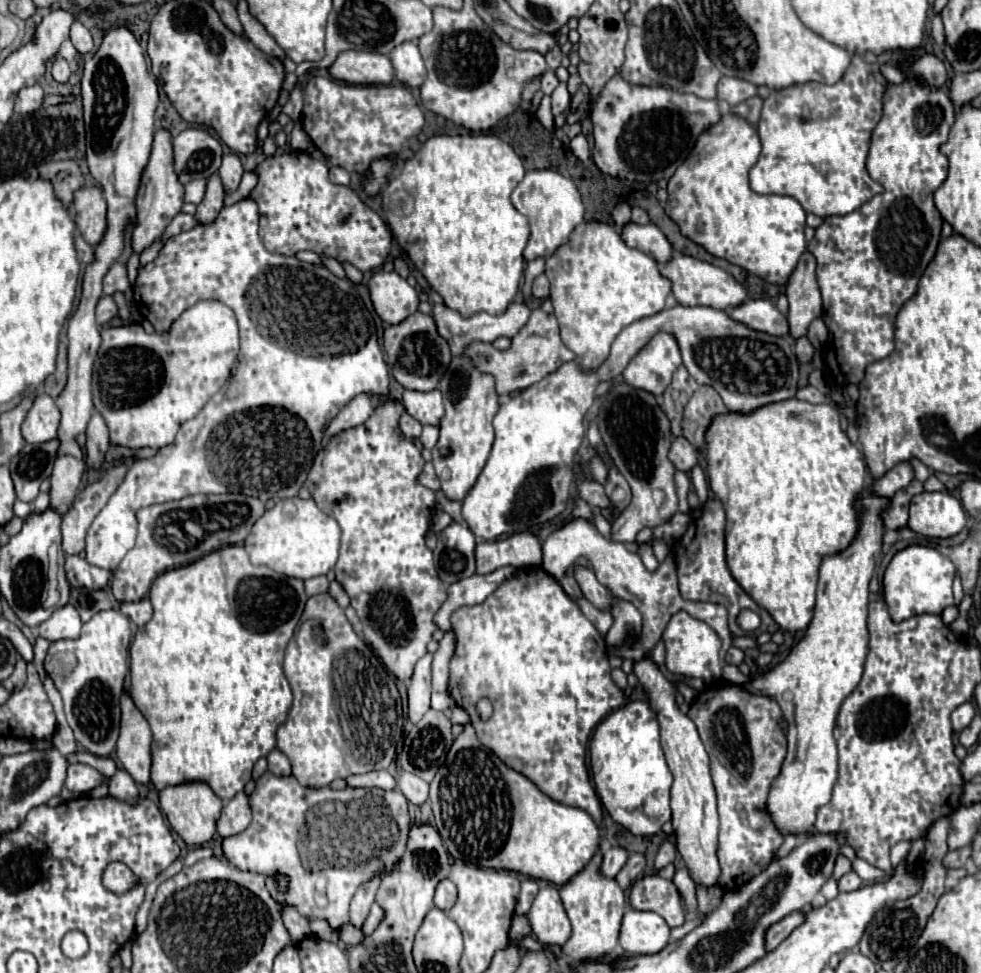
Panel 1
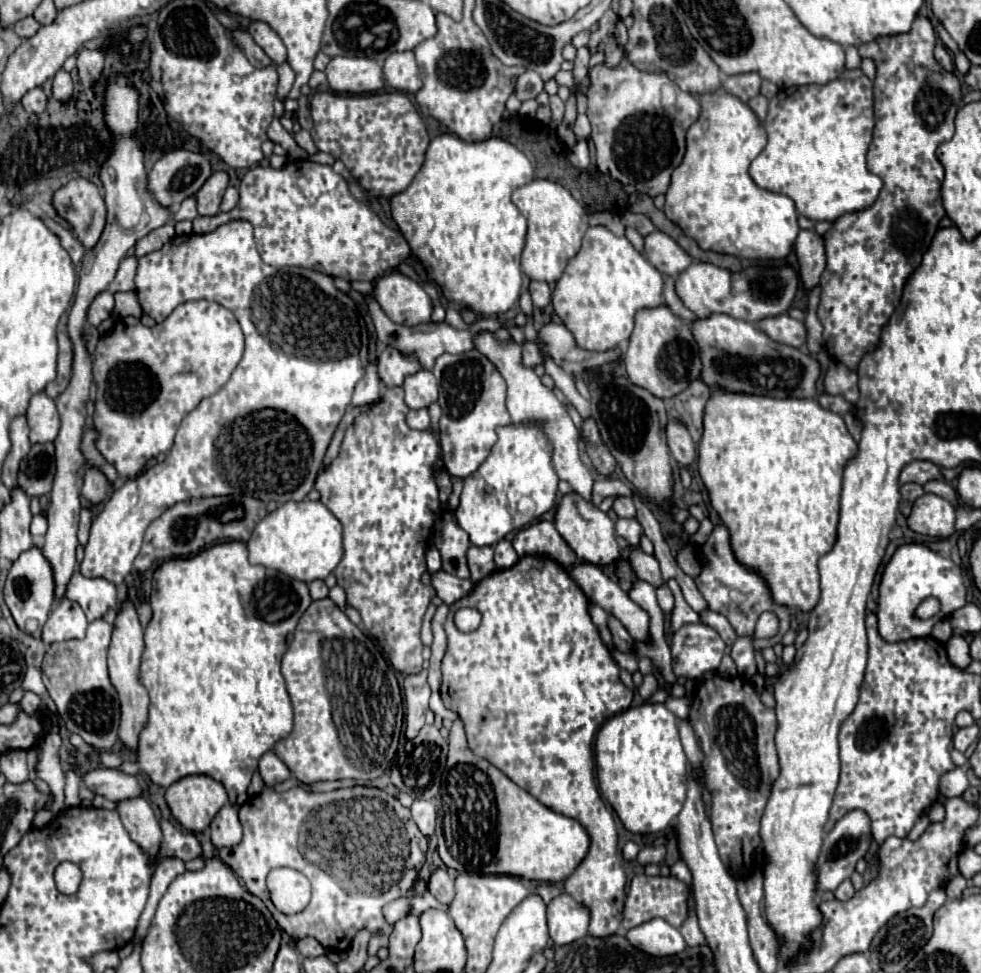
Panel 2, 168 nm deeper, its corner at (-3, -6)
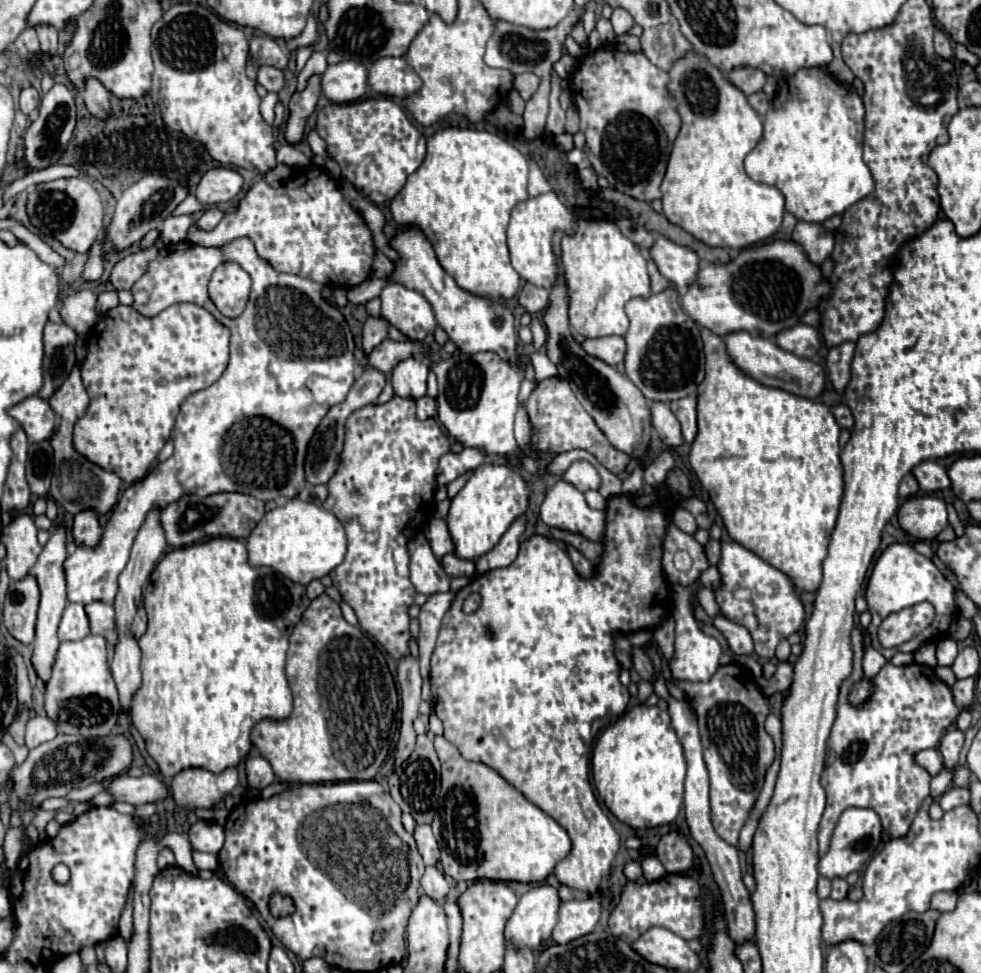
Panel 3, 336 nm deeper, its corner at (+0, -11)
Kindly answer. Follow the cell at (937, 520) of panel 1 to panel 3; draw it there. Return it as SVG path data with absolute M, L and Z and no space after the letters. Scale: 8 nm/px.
M916 494L898 510L898 524L914 538L934 540L948 524L946 502L938 496Z

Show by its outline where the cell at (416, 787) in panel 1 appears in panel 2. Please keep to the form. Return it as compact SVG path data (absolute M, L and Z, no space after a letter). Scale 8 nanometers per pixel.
M423 799L413 801L411 815L413 815L415 825L419 827L419 831L425 837L435 835L435 817L437 817L437 813L435 813L435 807L433 807L431 801L423 801Z

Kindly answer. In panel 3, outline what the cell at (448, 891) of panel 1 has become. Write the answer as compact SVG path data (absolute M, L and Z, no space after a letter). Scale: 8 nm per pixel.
M428 866L422 880L420 880L422 888L424 888L424 894L436 902L442 902L448 894L448 882L444 878L444 874L436 868L436 866Z

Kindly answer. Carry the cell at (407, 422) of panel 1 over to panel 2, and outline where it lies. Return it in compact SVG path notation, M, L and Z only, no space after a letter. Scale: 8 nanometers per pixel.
M411 409L409 415L407 415L407 425L411 429L429 429L431 427L431 421L429 421L429 411L427 409Z

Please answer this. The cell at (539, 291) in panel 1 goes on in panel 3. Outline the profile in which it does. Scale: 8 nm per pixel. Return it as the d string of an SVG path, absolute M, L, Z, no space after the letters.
M524 284L518 300L520 304L530 312L530 314L536 314L536 312L544 312L548 308L548 298L550 298L550 292L544 290L544 288L538 288L534 284Z

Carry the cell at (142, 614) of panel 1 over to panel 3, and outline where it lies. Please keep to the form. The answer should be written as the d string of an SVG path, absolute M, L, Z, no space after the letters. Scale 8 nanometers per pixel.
M140 606L138 614L134 618L134 636L140 638L144 632L146 632L146 610Z

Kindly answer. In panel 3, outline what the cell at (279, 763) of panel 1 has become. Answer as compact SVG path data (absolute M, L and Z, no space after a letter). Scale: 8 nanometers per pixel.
M252 754L246 760L246 776L248 776L250 788L256 788L256 790L264 790L266 786L270 786L276 780L276 774L274 774L270 762L266 758L262 758L260 754Z

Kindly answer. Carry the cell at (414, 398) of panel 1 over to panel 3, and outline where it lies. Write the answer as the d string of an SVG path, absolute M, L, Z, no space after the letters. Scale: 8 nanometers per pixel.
M408 358L402 366L396 366L392 372L392 386L400 398L420 400L426 396L426 378L428 366L418 358Z

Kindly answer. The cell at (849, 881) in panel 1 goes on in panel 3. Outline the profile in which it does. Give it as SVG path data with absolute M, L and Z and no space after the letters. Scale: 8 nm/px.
M834 878L832 880L832 894L830 894L830 898L842 900L842 898L846 898L846 894L848 894L848 882L842 880L842 878Z

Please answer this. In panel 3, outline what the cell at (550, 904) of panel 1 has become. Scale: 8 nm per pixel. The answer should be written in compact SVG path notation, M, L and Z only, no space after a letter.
M596 898L562 902L558 910L558 922L552 932L552 940L556 944L566 944L584 934L590 934L596 922L600 920L600 912L602 906Z

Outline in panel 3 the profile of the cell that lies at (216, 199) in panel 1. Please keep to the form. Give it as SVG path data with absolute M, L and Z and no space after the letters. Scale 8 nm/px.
M212 168L202 176L194 196L198 198L200 204L214 206L232 200L240 192L240 188L242 188L242 176L236 170Z

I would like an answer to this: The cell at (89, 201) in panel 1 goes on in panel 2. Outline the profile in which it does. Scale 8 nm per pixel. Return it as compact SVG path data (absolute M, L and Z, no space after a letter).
M79 177L53 193L53 207L65 219L85 249L93 249L105 227L105 203L95 183Z

